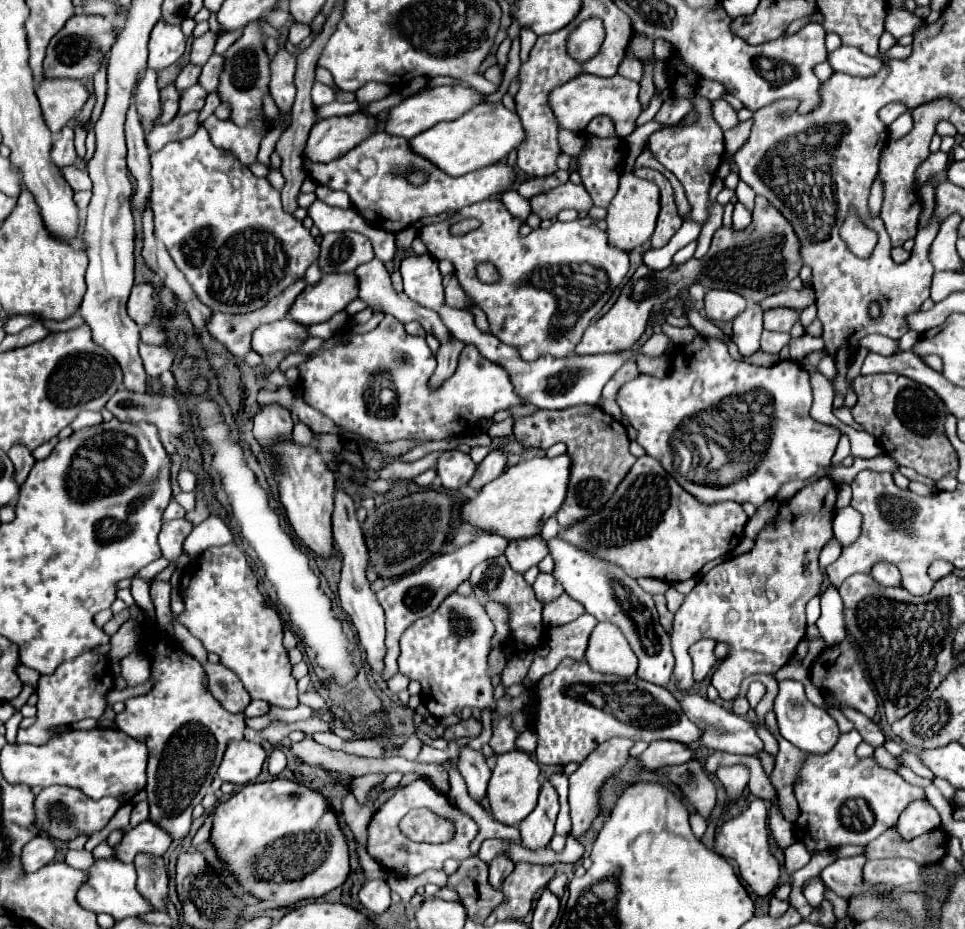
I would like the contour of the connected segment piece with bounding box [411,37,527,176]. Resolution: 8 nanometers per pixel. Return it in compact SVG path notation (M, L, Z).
M518 37L511 43L508 54L509 62L498 91L495 94L486 95L485 104L467 112L459 120L439 122L433 128L421 132L419 136L415 136L411 140L411 148L415 148L415 152L419 152L421 156L427 156L427 160L431 160L443 172L449 172L449 176L463 176L463 174L475 172L479 168L497 164L503 158L507 158L507 154L511 150L517 150L525 142L527 134L523 130L523 124L521 124L521 118L517 116L517 112L507 110L501 103L509 84L519 74L521 66L519 53L520 38Z

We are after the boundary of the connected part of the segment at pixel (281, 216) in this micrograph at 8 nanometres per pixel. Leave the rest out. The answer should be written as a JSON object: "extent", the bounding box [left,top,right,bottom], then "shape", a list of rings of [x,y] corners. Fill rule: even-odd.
{"extent":[151,126,319,314],"shape":[[[201,126],[191,138],[171,142],[151,154],[151,210],[155,218],[155,236],[165,244],[175,266],[187,276],[197,298],[213,312],[245,314],[263,308],[287,286],[305,276],[305,270],[317,260],[319,246],[309,230],[281,208],[281,194],[267,178],[257,178],[231,154],[217,150],[207,130]]]}

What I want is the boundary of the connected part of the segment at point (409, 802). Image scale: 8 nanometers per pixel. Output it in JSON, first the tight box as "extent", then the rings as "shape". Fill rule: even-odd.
{"extent":[367,778,479,876],"shape":[[[417,778],[415,782],[411,782],[409,786],[401,788],[399,792],[395,792],[395,796],[391,800],[387,800],[373,816],[371,824],[369,824],[369,846],[367,846],[367,852],[389,872],[393,872],[395,876],[415,876],[415,874],[421,874],[429,868],[433,870],[441,870],[443,868],[443,862],[447,858],[455,858],[455,860],[465,860],[465,858],[471,858],[473,852],[469,850],[469,844],[471,840],[477,836],[479,832],[479,826],[475,824],[475,820],[465,814],[463,810],[459,810],[457,806],[453,806],[449,802],[449,798],[441,792],[437,792],[427,780],[421,780]],[[413,808],[427,808],[431,810],[433,814],[453,822],[455,826],[455,836],[451,838],[451,842],[445,842],[445,844],[419,844],[419,842],[411,842],[407,840],[401,832],[399,832],[399,820]]]}

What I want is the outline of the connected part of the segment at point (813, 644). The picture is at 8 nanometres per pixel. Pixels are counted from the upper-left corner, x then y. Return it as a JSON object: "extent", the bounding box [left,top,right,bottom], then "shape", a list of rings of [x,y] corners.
{"extent":[803,640,825,668],"shape":[[[807,640],[809,642],[809,654],[807,658],[803,660],[803,666],[805,668],[811,668],[811,662],[815,660],[815,656],[819,656],[819,652],[825,648],[825,642],[823,640]]]}

